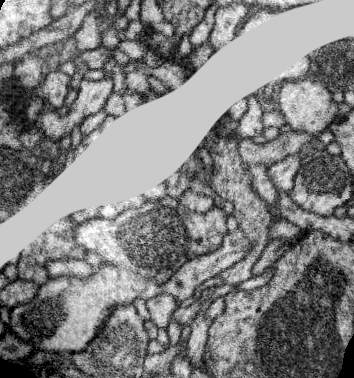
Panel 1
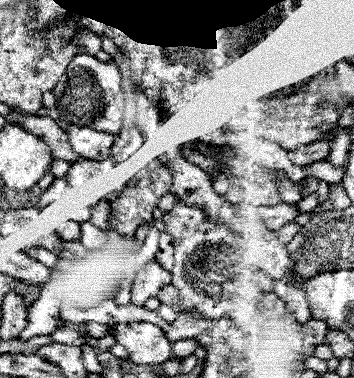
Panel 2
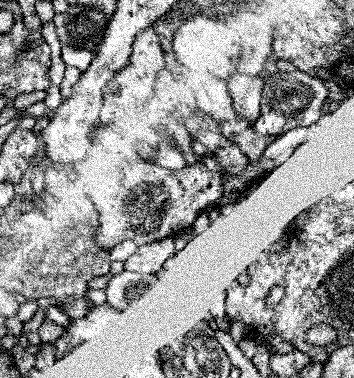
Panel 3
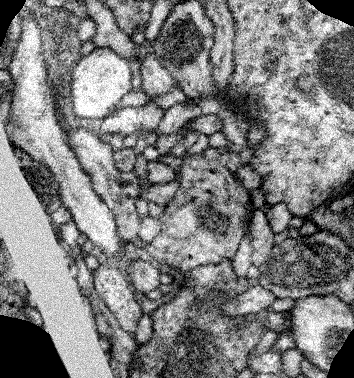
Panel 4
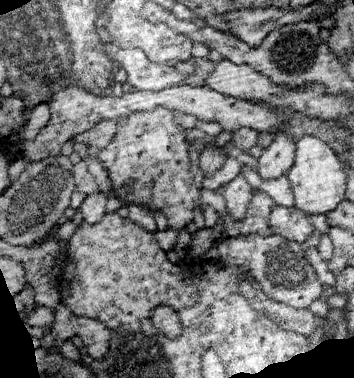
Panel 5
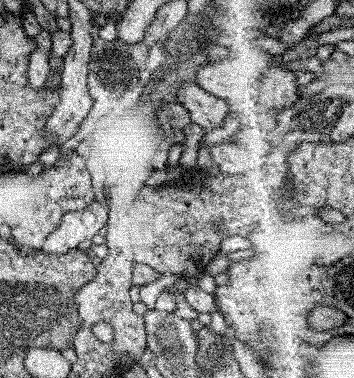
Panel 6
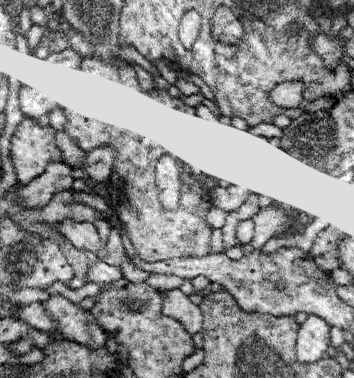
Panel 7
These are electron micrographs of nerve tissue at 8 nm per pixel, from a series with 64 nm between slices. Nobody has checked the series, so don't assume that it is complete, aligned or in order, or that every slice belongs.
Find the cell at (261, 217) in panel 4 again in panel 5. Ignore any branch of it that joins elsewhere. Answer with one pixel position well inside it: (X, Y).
(84, 182)

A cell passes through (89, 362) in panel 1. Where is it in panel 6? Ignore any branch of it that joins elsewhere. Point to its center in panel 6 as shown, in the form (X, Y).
(174, 343)

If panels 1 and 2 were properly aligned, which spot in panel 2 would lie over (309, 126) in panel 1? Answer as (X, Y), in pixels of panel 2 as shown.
(37, 136)

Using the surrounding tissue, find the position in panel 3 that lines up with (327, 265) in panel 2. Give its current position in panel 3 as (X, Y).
(170, 351)

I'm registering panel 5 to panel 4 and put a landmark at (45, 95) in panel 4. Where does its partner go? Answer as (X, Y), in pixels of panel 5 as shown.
(348, 127)

